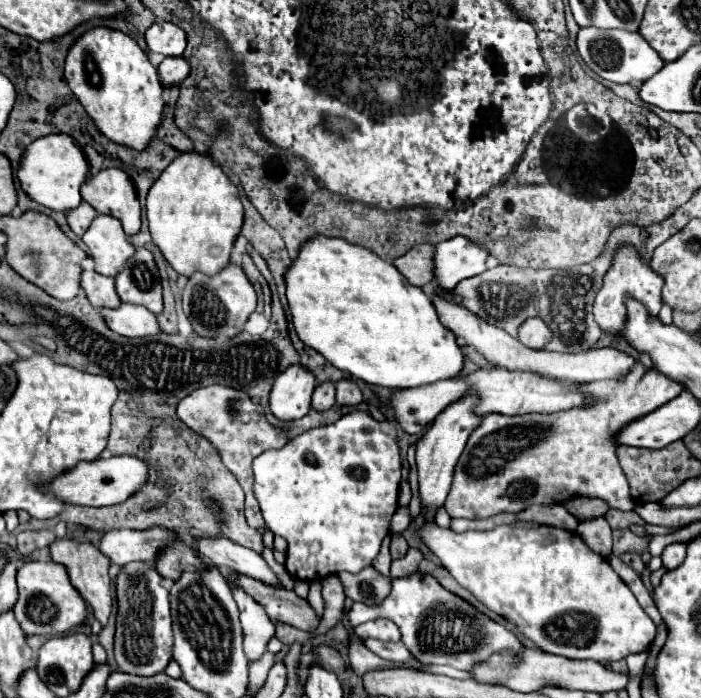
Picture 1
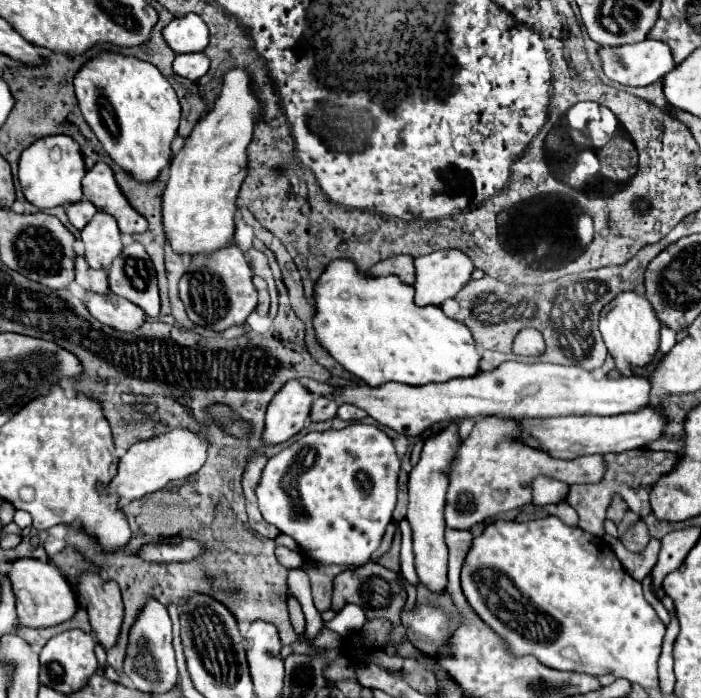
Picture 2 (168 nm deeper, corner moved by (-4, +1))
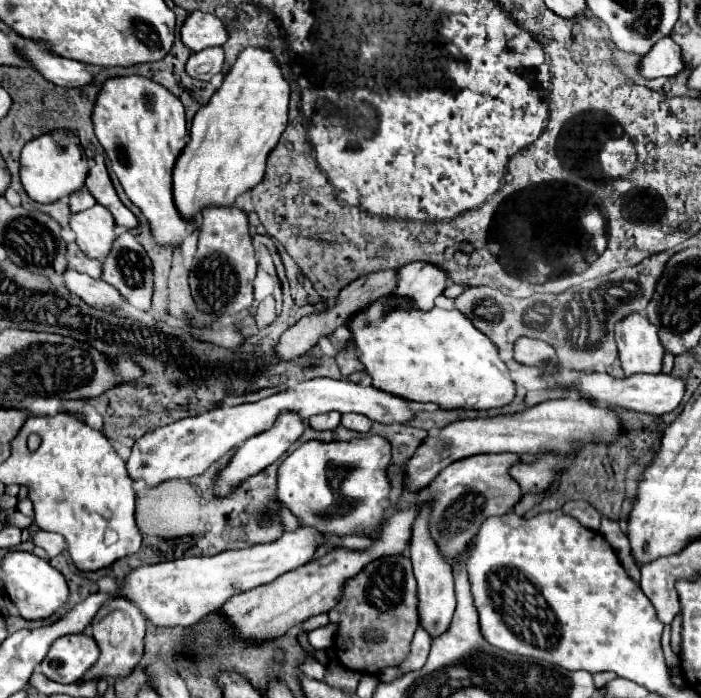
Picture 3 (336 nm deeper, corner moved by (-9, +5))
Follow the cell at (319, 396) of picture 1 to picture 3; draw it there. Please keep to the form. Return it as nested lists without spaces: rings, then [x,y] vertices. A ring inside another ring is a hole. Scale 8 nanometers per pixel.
[[[329,412],[329,414],[309,418],[309,426],[313,430],[335,430],[339,424],[341,424],[341,414],[337,414],[337,412]]]

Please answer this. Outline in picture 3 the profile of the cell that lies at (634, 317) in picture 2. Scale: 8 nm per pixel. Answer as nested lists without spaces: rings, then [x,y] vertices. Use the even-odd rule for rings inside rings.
[[[631,314],[615,326],[615,340],[619,346],[619,360],[625,376],[659,374],[663,362],[663,346],[657,330],[641,314]]]

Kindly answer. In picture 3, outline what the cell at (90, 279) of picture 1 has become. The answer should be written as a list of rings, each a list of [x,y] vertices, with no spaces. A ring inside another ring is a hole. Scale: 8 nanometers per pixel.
[[[75,242],[67,244],[67,264],[69,264],[69,268],[75,268],[77,272],[85,272],[93,278],[101,276],[101,260],[87,258]]]

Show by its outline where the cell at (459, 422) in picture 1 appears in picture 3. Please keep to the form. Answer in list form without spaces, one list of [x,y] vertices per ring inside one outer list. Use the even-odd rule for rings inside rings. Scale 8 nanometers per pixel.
[[[421,510],[415,528],[413,528],[413,540],[411,540],[411,562],[413,572],[417,578],[417,614],[419,624],[427,630],[431,638],[437,638],[449,630],[453,612],[455,612],[455,590],[453,590],[453,574],[451,566],[447,566],[445,558],[437,552],[437,546],[433,544],[433,538],[429,536],[427,528],[427,516],[429,510]]]

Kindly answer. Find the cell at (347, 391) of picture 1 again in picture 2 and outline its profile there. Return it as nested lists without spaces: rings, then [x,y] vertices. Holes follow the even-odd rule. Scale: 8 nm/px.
[[[344,402],[344,404],[340,404],[340,408],[338,408],[338,416],[340,416],[342,420],[362,420],[366,414],[364,414],[364,410],[360,410],[358,406],[352,406],[352,404]]]

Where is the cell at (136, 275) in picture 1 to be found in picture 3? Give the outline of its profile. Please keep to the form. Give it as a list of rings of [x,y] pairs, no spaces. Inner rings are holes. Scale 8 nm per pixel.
[[[123,232],[115,238],[113,242],[113,250],[103,258],[103,274],[101,280],[105,280],[107,284],[115,286],[119,290],[119,294],[135,308],[139,310],[149,310],[151,306],[151,294],[153,294],[153,270],[151,270],[151,260],[147,256],[147,252],[143,250],[143,246],[129,234]]]

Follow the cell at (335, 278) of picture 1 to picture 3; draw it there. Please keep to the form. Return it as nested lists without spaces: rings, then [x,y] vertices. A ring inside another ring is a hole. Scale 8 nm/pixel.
[[[387,298],[377,300],[349,320],[349,330],[361,352],[359,360],[365,364],[365,370],[379,390],[399,394],[411,402],[435,404],[441,410],[491,410],[513,402],[515,382],[509,376],[507,364],[499,358],[497,346],[485,334],[481,334],[459,310],[433,308],[429,312],[421,312],[397,308],[383,316],[385,300]]]

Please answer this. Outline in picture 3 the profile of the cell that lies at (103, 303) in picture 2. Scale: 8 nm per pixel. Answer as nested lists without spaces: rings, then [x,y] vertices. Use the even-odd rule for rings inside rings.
[[[67,268],[65,274],[65,286],[69,288],[71,294],[79,296],[85,304],[89,306],[99,306],[99,308],[123,308],[127,302],[117,294],[113,286],[109,286],[103,280],[91,278],[87,274],[81,274],[77,270]]]

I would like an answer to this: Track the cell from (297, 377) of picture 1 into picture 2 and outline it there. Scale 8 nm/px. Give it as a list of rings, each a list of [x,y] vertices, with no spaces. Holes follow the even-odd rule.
[[[298,380],[286,382],[272,398],[266,412],[264,440],[268,444],[280,444],[298,434],[310,420],[310,406],[314,402],[312,392]]]

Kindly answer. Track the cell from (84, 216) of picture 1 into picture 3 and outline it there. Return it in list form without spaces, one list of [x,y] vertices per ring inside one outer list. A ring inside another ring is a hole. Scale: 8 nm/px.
[[[81,188],[77,190],[75,194],[69,194],[69,210],[71,212],[81,212],[81,210],[87,210],[95,204],[95,198],[91,196],[91,192],[87,188]]]

